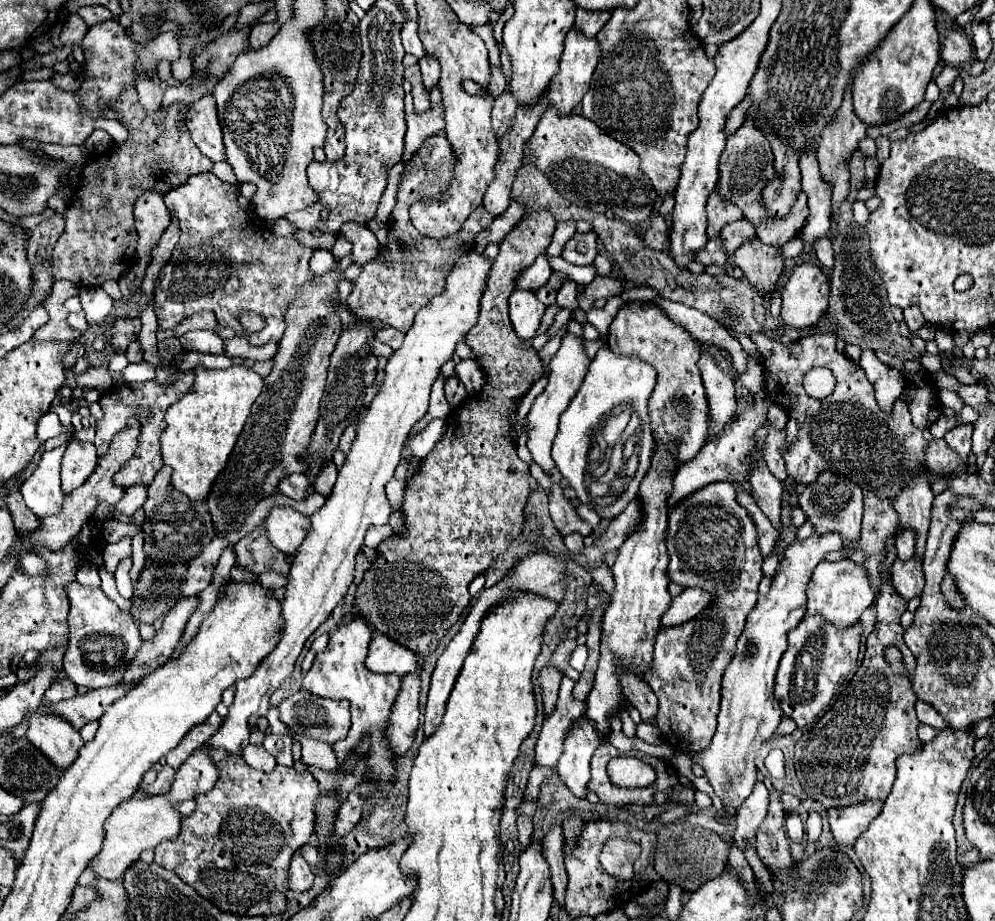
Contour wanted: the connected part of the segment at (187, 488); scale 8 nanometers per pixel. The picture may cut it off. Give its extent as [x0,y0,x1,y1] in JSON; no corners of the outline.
[161,365,263,503]

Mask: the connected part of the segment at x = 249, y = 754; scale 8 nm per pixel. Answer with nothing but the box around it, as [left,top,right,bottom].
[243,745,275,773]

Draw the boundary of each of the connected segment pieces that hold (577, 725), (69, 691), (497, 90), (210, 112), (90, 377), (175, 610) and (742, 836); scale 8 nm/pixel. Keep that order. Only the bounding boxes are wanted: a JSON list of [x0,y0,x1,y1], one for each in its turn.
[[557,717,605,797],[45,679,77,703],[487,65,507,99],[185,95,225,161],[76,367,113,393],[121,595,201,683],[733,783,769,851]]

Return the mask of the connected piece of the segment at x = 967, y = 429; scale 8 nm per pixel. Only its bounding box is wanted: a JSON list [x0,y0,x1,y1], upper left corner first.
[943,423,973,461]

